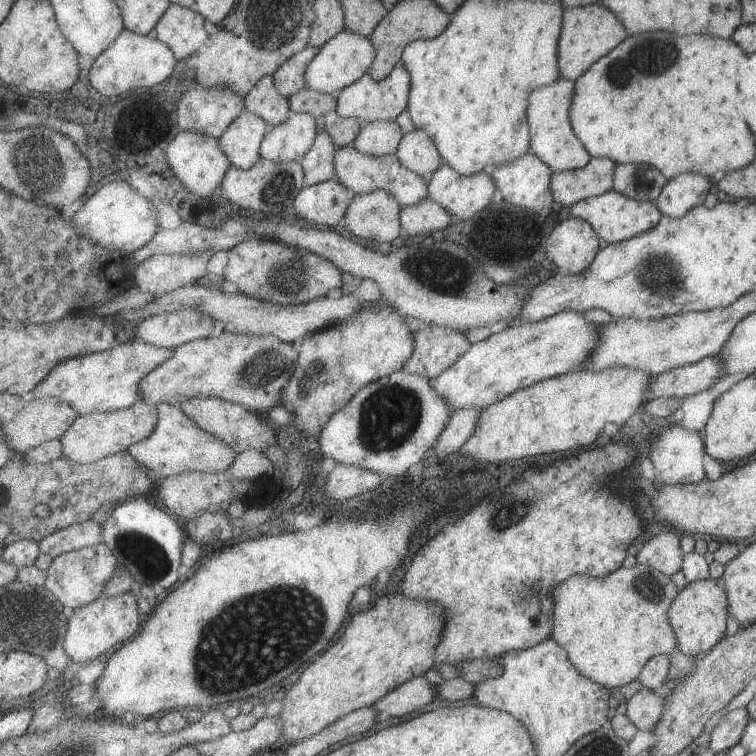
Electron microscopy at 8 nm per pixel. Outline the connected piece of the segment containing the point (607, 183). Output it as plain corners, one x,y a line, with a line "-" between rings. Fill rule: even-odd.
590,157
589,162
580,169
567,170
567,172
552,172
548,188
552,199
563,206
570,207
578,200
596,197
610,191
615,165
612,160
605,157

